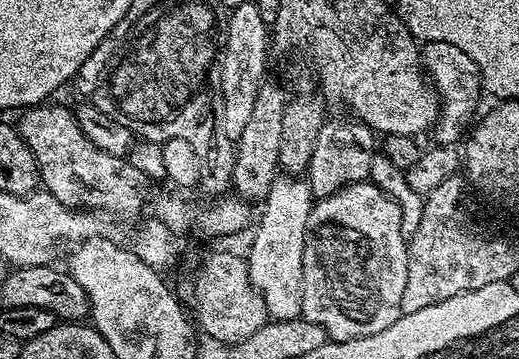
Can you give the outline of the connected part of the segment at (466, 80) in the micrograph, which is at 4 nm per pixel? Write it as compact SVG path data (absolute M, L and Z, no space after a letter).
M426 41L422 45L422 60L425 74L436 90L440 99L440 116L436 118L434 126L434 139L437 146L455 146L459 137L469 132L470 126L477 120L476 108L482 98L482 86L480 84L480 72L474 67L474 59L466 55L458 47L441 41Z

